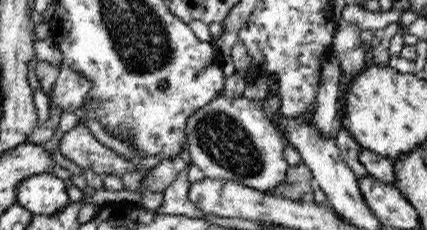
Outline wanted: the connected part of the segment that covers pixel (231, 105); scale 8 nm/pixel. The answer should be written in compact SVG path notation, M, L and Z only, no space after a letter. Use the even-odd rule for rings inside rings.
M223 90L212 98L212 101L187 117L185 135L187 135L187 148L191 154L191 161L205 177L228 180L273 195L277 186L287 182L286 172L289 170L289 165L283 155L287 144L276 128L276 124L268 120L265 111L261 109L260 102L261 100L250 99L245 95L229 97Z

